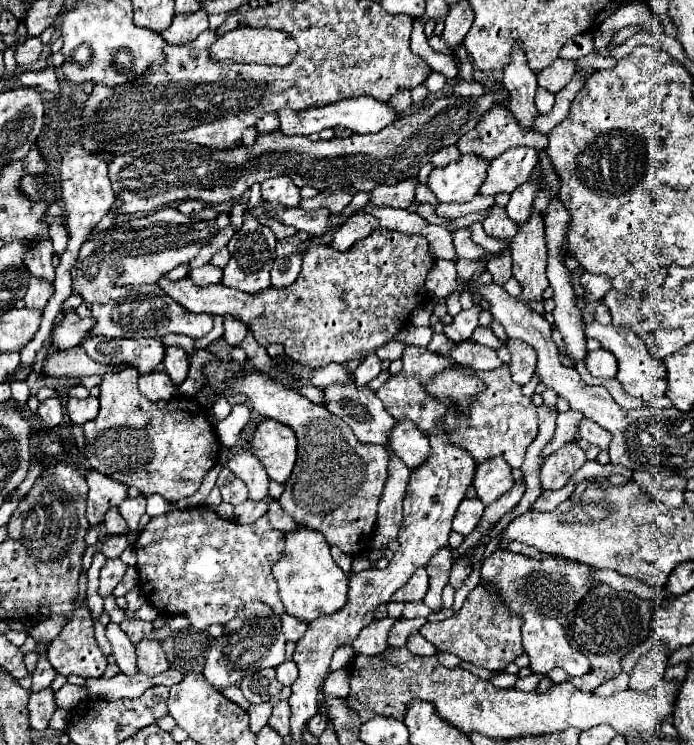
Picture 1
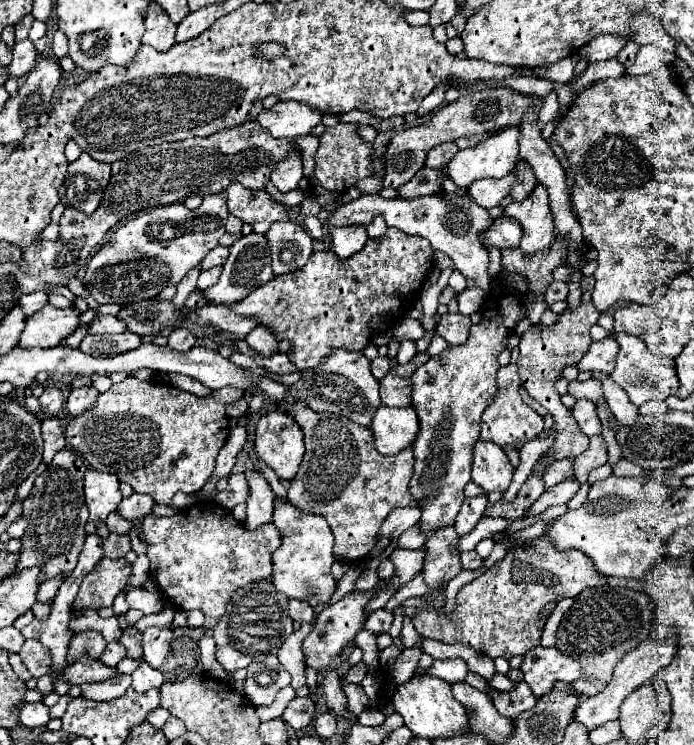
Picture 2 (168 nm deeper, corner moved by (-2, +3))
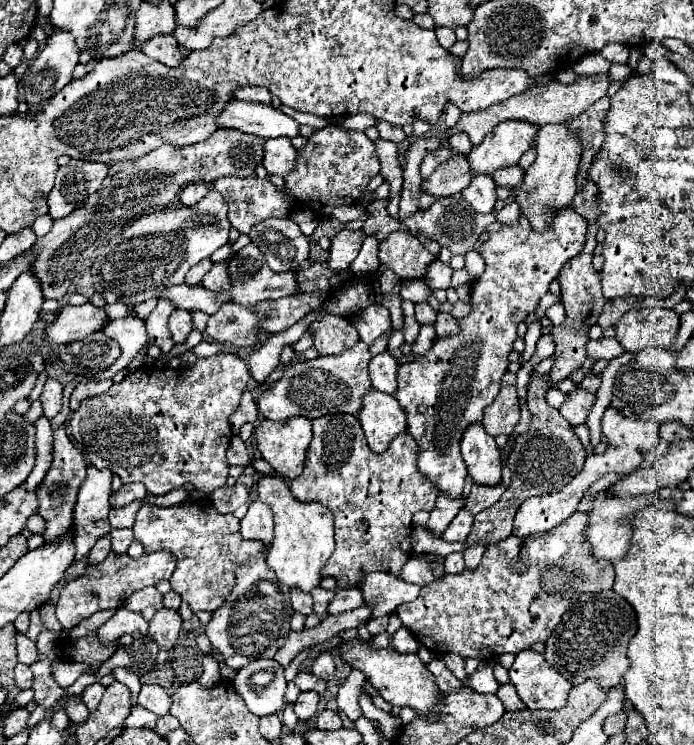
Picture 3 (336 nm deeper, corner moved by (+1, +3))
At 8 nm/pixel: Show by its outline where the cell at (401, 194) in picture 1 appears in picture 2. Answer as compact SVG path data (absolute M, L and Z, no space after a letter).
M422 168L416 172L416 176L398 188L398 196L402 198L420 198L420 196L432 196L442 192L442 180L446 172L434 170L434 168Z

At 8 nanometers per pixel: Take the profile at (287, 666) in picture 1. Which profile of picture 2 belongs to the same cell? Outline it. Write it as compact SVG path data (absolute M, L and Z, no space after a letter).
M312 622L302 624L300 630L296 630L292 636L288 636L286 642L282 644L282 648L278 650L278 660L290 672L294 690L306 686L306 674L304 674L306 664L302 664L302 640L306 638L306 632L310 632L310 624Z

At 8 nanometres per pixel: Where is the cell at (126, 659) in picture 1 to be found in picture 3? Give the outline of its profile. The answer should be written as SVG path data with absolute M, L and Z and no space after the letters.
M141 684L137 702L139 702L139 706L155 712L157 716L169 714L169 706L171 706L167 690L159 684Z

